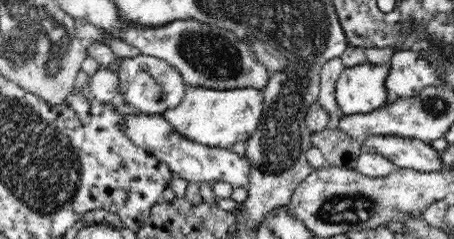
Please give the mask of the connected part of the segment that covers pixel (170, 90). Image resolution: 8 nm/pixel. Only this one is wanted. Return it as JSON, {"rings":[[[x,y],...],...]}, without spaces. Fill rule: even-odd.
{"rings":[[[138,55],[126,58],[120,63],[117,73],[119,74],[119,93],[123,103],[138,109],[142,114],[163,115],[164,111],[180,105],[187,85],[178,71],[166,61],[151,57],[150,55]]]}

